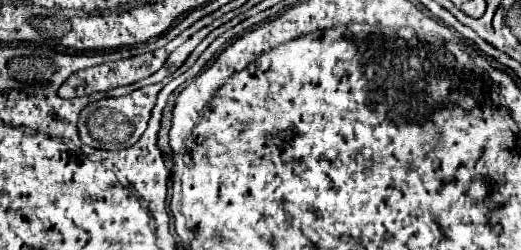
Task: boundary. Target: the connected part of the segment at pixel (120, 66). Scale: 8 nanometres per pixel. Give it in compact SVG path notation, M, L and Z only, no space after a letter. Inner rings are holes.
M195 22L191 28L187 28L185 32L181 32L177 38L173 38L167 46L163 46L163 48L159 48L159 50L151 50L151 52L145 52L145 54L139 54L139 56L133 56L133 58L127 58L127 60L117 60L117 62L109 62L109 64L101 64L101 66L93 66L93 68L81 70L81 72L75 74L75 76L77 76L77 86L71 84L71 82L73 82L73 78L71 78L71 80L67 80L67 82L63 82L63 84L59 86L57 94L59 94L61 98L89 96L89 94L93 94L93 92L109 92L109 90L113 90L113 88L117 88L117 86L127 86L127 84L139 82L139 80L151 76L153 72L157 72L157 70L165 64L167 56L169 56L177 46L181 46L187 38L191 38L199 28L201 28L201 24Z

